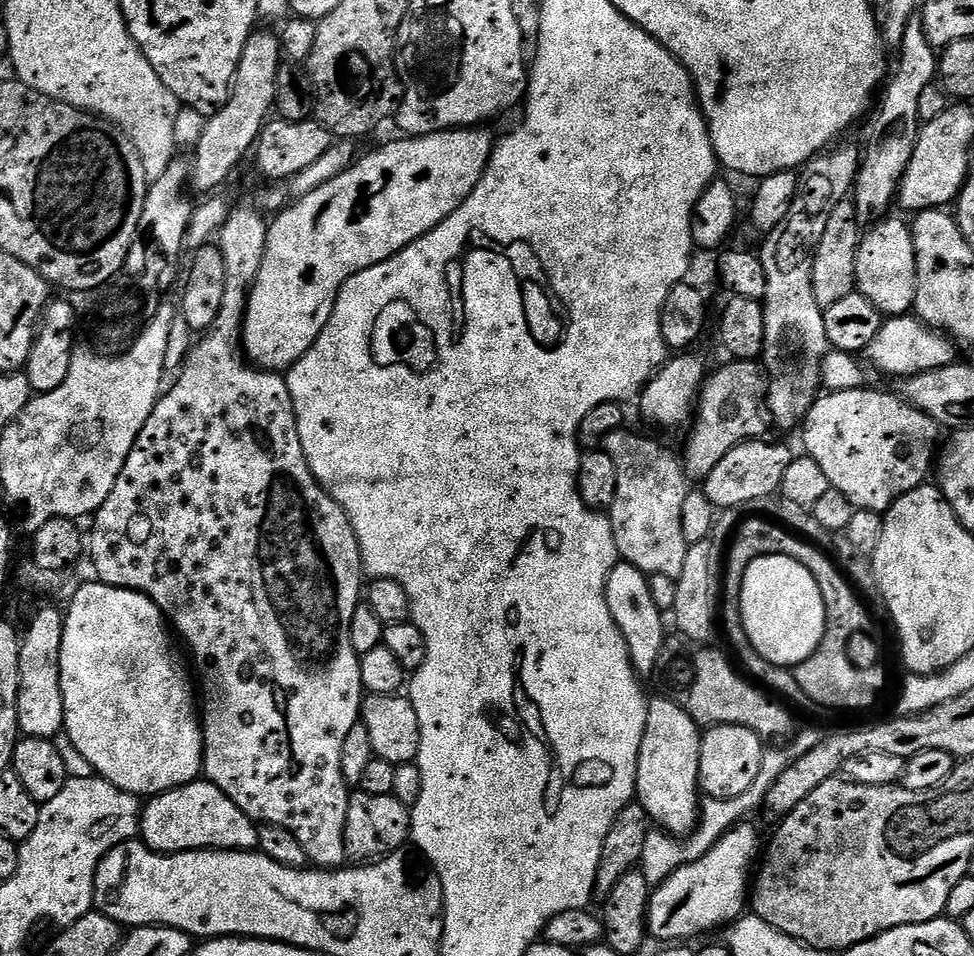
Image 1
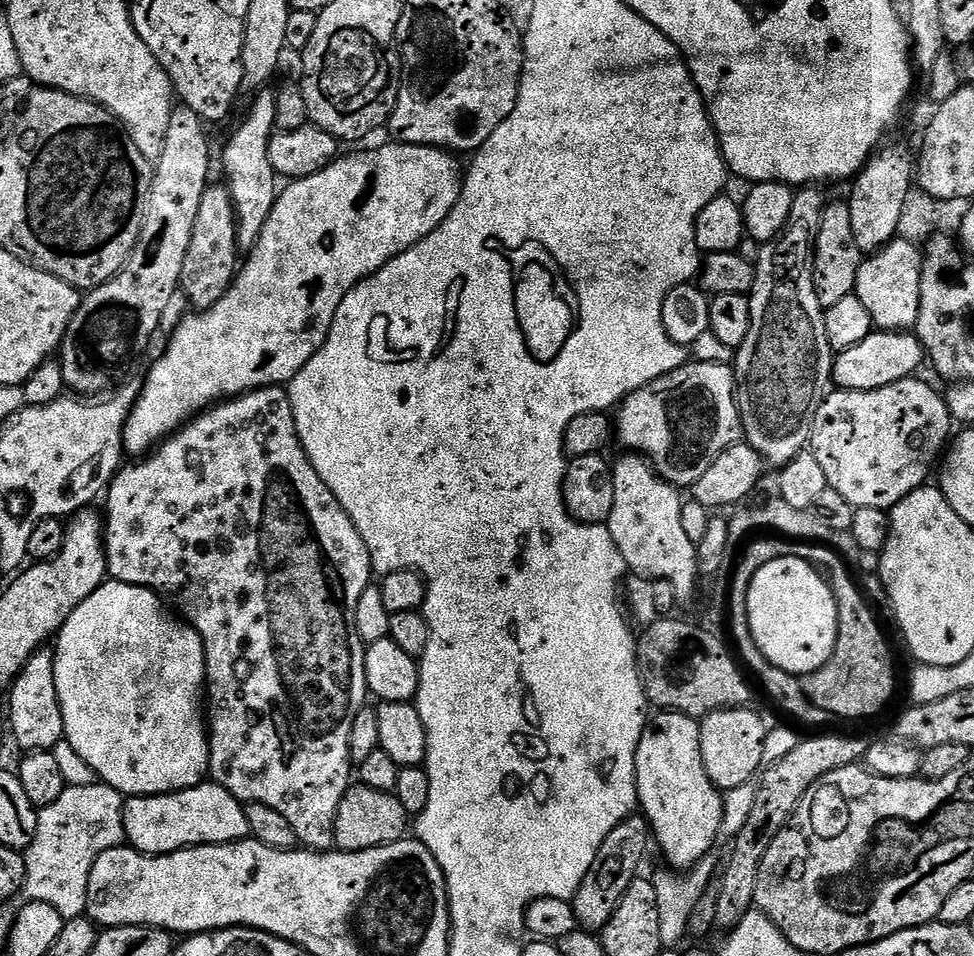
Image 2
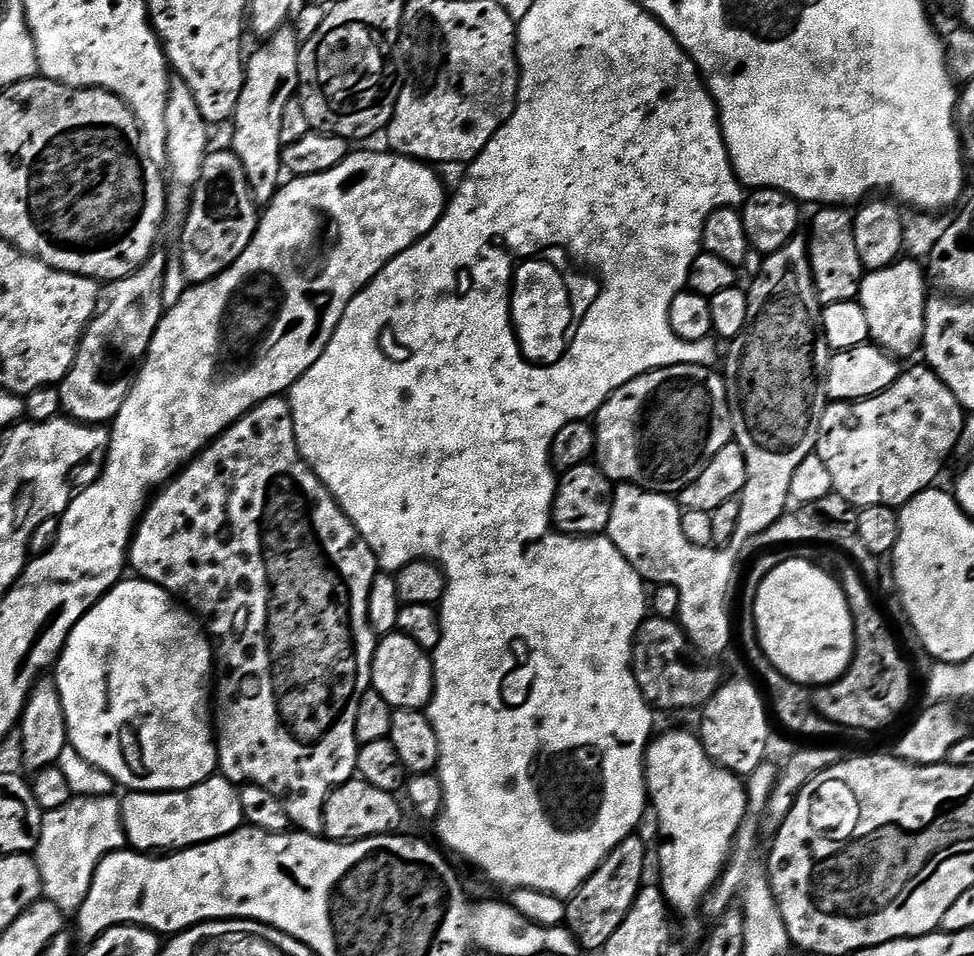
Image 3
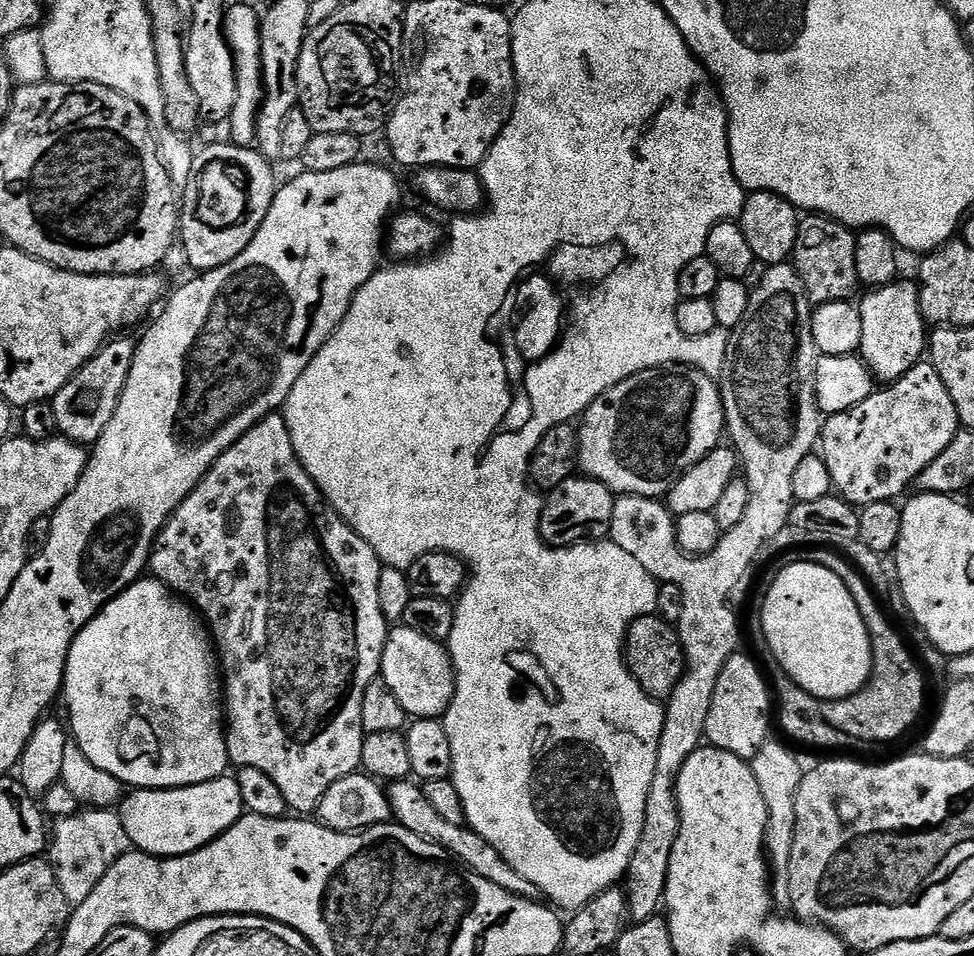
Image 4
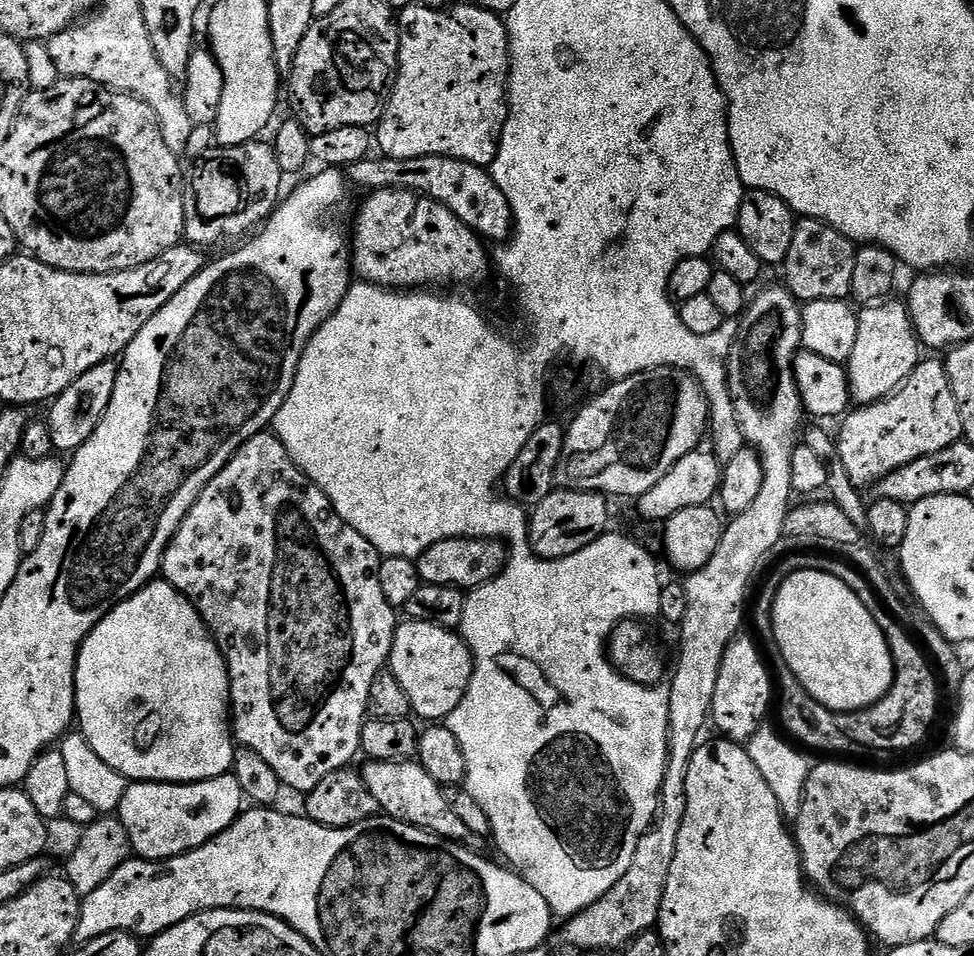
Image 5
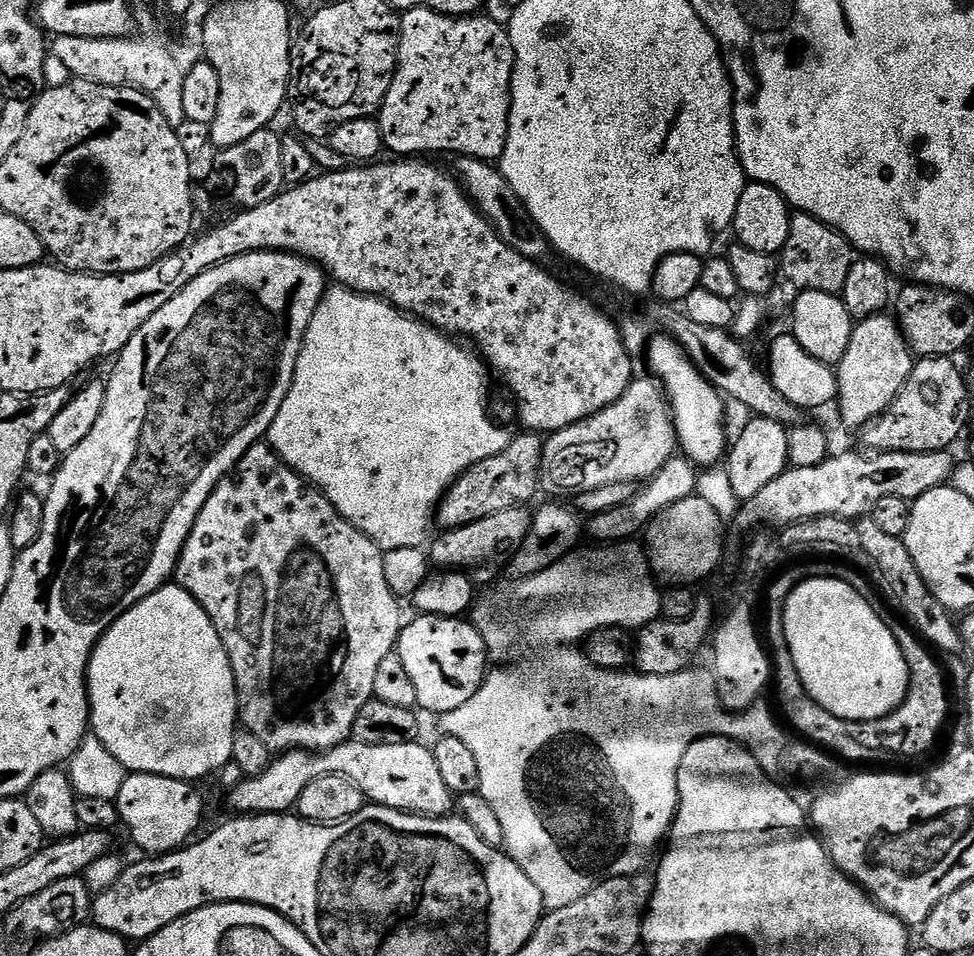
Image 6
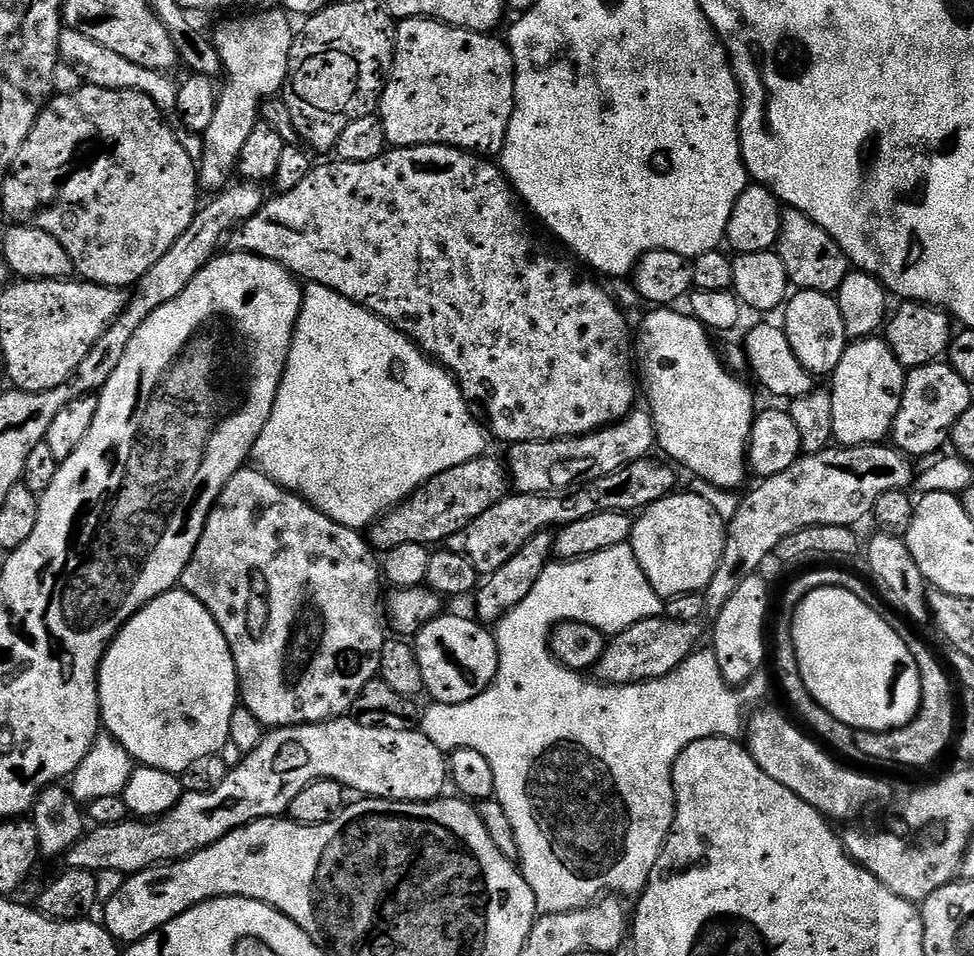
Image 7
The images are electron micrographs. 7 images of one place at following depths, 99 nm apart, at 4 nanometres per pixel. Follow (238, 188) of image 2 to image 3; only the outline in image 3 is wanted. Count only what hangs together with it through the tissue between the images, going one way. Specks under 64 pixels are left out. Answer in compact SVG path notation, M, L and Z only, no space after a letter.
M285 26L267 37L261 43L264 45L253 56L247 57L242 94L230 121L231 127L236 127L232 132L230 150L239 158L252 196L260 206L270 203L276 197L276 191L282 187L282 114L286 111L286 102L290 102L297 95L300 87L298 66L301 43L296 37L295 27Z

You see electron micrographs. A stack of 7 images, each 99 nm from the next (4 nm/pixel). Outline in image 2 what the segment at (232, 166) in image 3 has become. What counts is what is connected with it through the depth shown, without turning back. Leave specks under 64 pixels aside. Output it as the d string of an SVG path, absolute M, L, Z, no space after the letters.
M213 183L204 192L202 206L198 208L198 222L194 226L190 250L186 250L186 266L182 268L180 279L182 292L188 296L193 309L212 308L226 294L238 271L236 252L236 207L227 187L223 183Z

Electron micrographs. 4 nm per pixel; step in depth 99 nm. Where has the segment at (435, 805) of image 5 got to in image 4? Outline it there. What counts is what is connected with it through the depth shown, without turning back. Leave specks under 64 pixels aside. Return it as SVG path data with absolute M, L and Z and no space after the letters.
M411 779L394 780L387 785L386 791L395 823L418 834L423 840L432 840L438 846L442 846L464 867L486 878L486 882L494 882L494 886L502 886L502 890L510 890L510 894L527 900L541 899L542 894L538 886L534 886L534 882L529 882L527 878L522 878L522 874L518 874L518 870L514 870L514 866L510 866L510 862L506 862L506 858L502 858L502 854L498 854L498 850L494 850L494 846L490 846L486 838L482 838L464 824L446 822L446 818L442 818L442 814L438 814L438 810L430 806L430 798L426 798L419 783Z

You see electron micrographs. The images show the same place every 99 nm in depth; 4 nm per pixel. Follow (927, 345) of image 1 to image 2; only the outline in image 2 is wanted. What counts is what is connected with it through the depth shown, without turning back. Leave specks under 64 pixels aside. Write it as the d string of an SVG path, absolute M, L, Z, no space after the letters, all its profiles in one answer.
M873 330L858 346L839 353L832 361L832 380L835 387L849 392L869 392L890 386L899 380L917 375L920 367L926 364L924 347L911 331L882 332Z

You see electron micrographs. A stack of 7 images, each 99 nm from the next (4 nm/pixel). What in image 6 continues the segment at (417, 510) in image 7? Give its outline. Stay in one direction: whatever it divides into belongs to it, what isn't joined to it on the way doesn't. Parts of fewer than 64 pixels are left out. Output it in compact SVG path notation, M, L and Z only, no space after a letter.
M520 434L517 438L509 439L506 450L502 450L496 456L486 458L474 466L467 468L451 486L446 495L440 499L434 517L437 525L441 529L461 528L470 522L478 522L482 518L490 518L490 514L498 514L498 510L510 510L521 506L531 505L531 500L535 498L536 492L541 491L540 487L540 463L544 453L544 440L536 434Z

